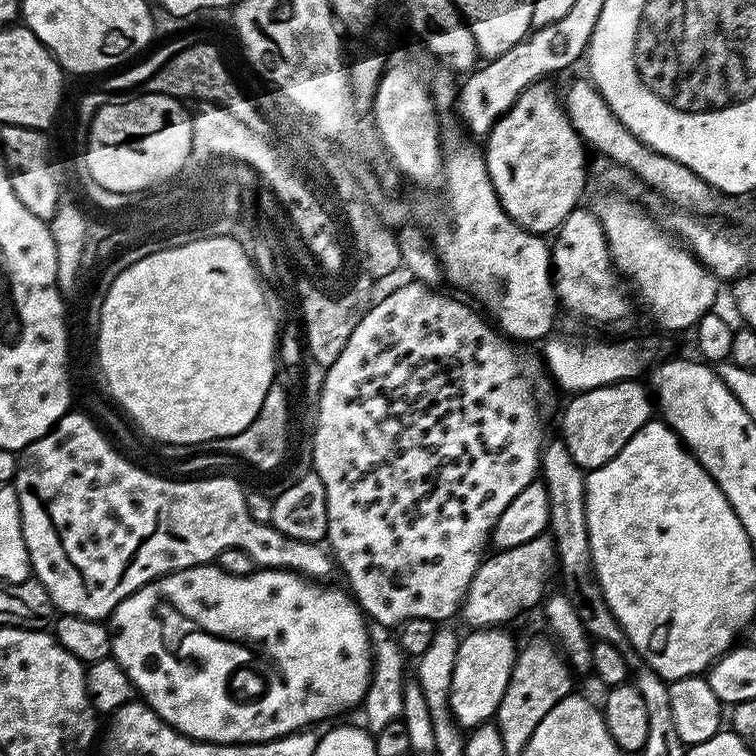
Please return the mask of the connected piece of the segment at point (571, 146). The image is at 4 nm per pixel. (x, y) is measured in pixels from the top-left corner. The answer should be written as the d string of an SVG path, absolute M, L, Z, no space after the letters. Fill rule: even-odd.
M537 82L522 90L510 110L506 110L506 114L502 114L498 122L494 122L486 137L488 145L483 145L482 148L486 170L498 194L498 202L502 202L502 210L506 210L506 214L518 226L537 234L555 233L583 201L580 199L583 198L584 187L588 184L589 153L586 151L586 145L569 122L558 92L548 84L551 83Z

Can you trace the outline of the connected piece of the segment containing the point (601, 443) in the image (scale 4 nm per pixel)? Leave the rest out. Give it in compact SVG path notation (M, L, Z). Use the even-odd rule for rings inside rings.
M623 380L617 384L607 384L594 390L575 393L569 399L572 401L565 406L564 413L560 416L559 435L570 450L570 458L574 458L579 468L591 470L610 462L610 458L614 458L614 454L618 454L618 450L622 450L622 446L626 446L626 442L630 442L630 438L634 438L634 434L638 434L638 430L653 419L654 396L642 385L640 380Z

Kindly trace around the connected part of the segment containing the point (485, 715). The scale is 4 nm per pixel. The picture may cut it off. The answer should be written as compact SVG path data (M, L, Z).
M504 626L478 628L469 631L469 636L465 635L460 641L458 662L454 666L454 678L450 681L450 710L461 729L471 730L489 723L502 702L502 694L506 694L518 651L518 643L508 630Z

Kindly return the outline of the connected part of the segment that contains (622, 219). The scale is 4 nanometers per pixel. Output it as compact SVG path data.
M616 194L608 195L612 196L606 197L600 205L595 205L594 211L600 220L604 238L608 241L616 271L634 285L635 295L636 292L640 295L649 318L658 327L665 328L660 330L668 333L680 332L683 328L695 329L698 321L717 307L716 275L703 267L661 225L660 229L638 205L628 200L619 200Z

